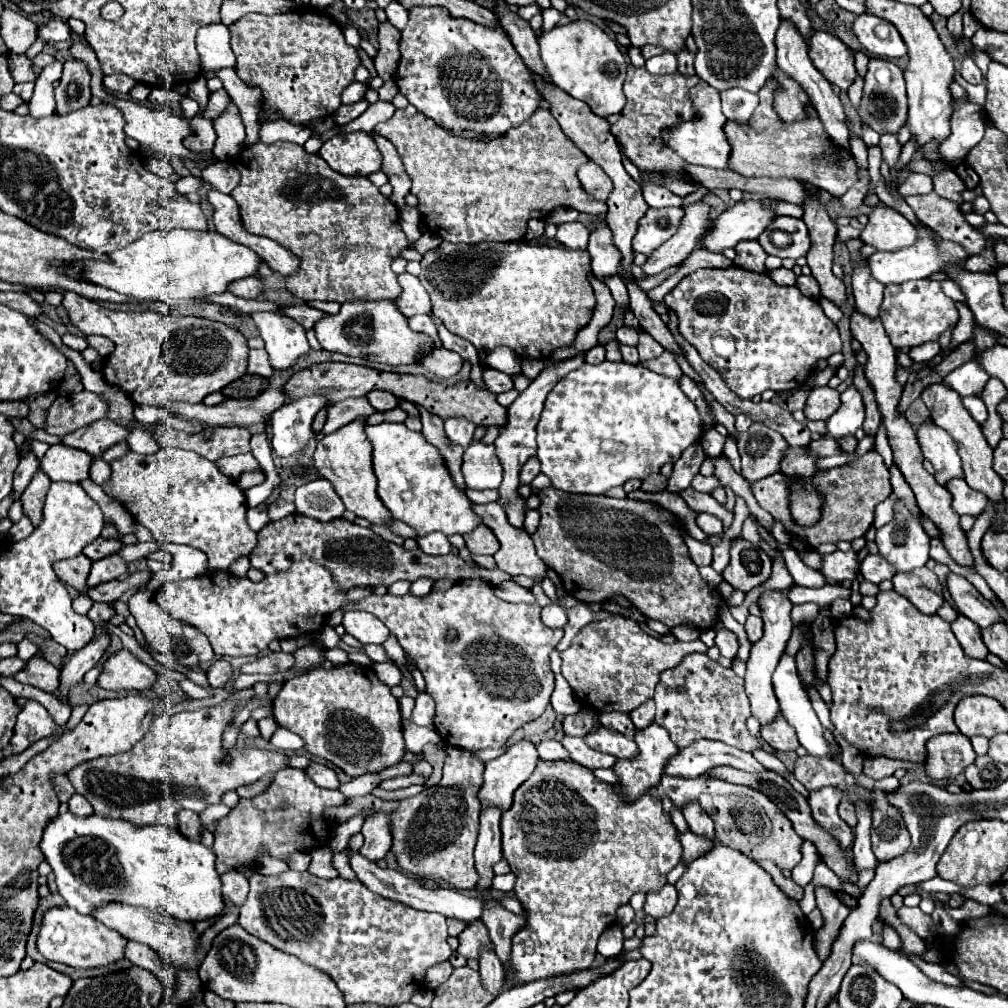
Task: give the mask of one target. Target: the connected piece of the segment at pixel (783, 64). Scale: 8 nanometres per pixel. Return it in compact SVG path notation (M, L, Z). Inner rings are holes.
M787 20L781 22L779 30L777 30L777 66L789 74L793 80L797 80L803 90L809 94L811 98L811 104L815 106L817 114L819 114L819 120L823 122L823 128L827 132L827 138L831 140L831 144L839 146L839 148L845 148L849 150L849 130L847 130L847 124L845 124L845 110L843 110L843 104L839 100L839 96L833 92L831 84L821 76L821 72L813 66L811 58L807 56L807 44L803 44L803 38L801 34L797 32L797 28L793 24L789 24Z

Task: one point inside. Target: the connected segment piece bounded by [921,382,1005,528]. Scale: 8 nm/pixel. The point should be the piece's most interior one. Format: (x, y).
(945, 406)

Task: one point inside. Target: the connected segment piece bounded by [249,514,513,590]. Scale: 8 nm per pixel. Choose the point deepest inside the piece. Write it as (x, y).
(356, 556)

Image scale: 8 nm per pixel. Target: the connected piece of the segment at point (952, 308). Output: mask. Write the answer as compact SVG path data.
M911 280L903 284L885 286L879 318L885 326L885 332L889 334L891 344L901 350L919 346L923 342L937 342L943 332L951 330L957 324L959 312L955 302L943 294L941 284L937 280Z

